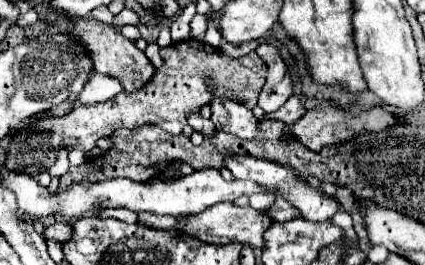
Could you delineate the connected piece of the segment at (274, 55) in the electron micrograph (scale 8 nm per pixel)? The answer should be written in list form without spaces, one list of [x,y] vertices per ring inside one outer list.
[[[259,44],[255,50],[267,64],[267,82],[259,94],[259,106],[267,112],[275,112],[281,108],[287,98],[293,94],[295,84],[289,74],[289,66],[281,58],[279,50],[273,44]]]

